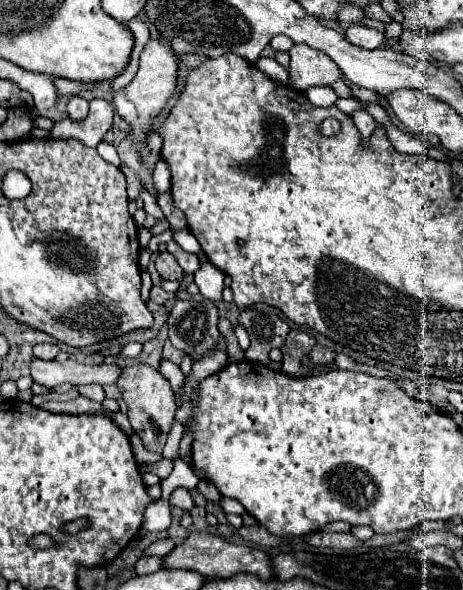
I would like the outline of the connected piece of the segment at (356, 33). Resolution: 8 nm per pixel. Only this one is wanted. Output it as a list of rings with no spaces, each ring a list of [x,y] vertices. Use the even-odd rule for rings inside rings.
[[[351,24],[345,32],[347,40],[359,48],[365,48],[365,50],[375,50],[383,44],[383,34],[373,30],[373,28],[367,28],[367,26],[361,26],[361,24]]]

